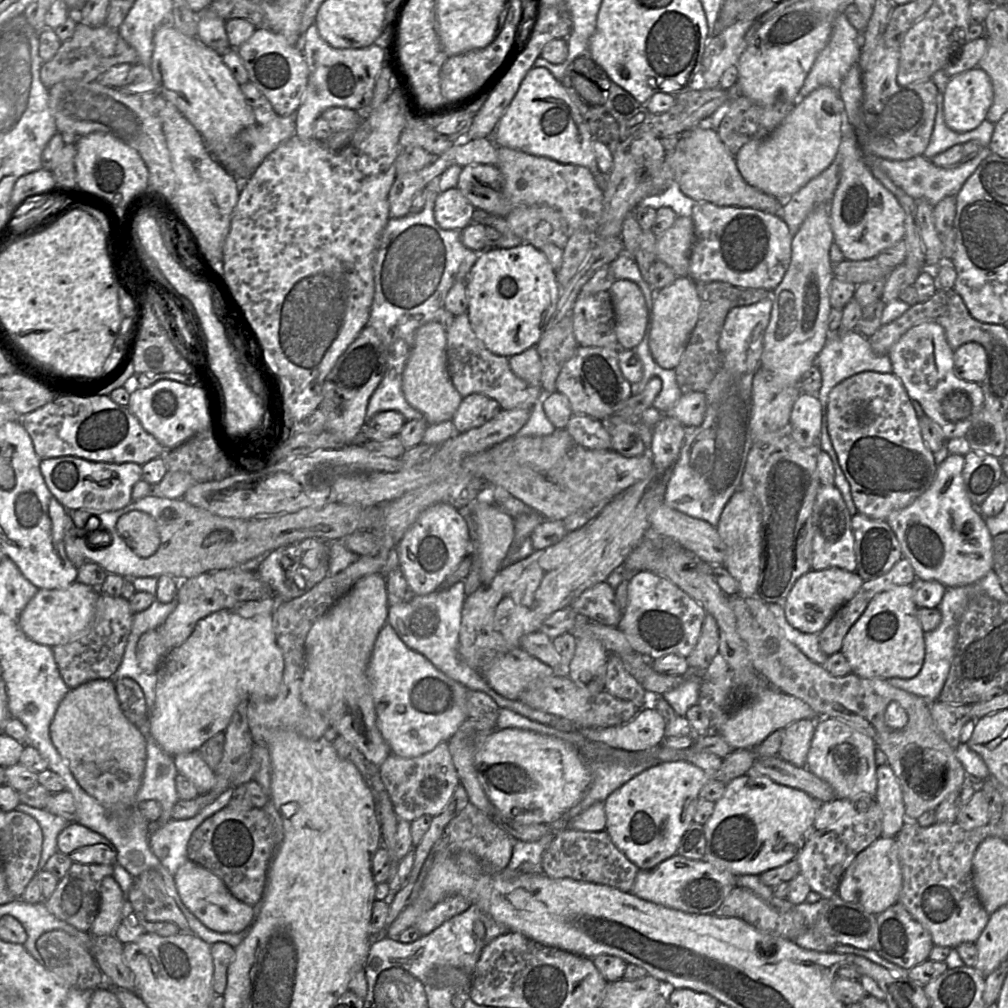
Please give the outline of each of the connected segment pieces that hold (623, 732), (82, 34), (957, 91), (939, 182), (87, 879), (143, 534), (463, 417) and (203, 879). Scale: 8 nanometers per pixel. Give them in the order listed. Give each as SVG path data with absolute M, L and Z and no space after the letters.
M649 694L649 700L628 723L607 728L585 728L580 733L588 740L605 743L609 747L627 751L648 750L662 744L666 720L654 708L658 694Z
M79 22L72 37L61 44L51 60L43 62L40 79L48 89L64 80L92 82L111 67L122 63L136 65L139 63L139 57L136 50L121 37L118 30L109 28L105 24L90 27Z
M975 67L950 78L943 95L944 119L955 132L969 132L986 118L993 103L989 75Z
M985 148L975 158L953 167L939 167L923 155L915 156L908 160L876 158L876 160L870 161L870 167L877 166L880 168L896 186L913 199L927 201L935 207L945 197L956 196L966 180L990 153L990 150Z
M73 862L67 874L59 880L52 895L43 902L48 911L57 919L79 931L89 932L99 909L101 881L112 874L112 865Z
M132 511L121 516L116 528L126 544L141 557L153 555L160 546L157 524L145 512Z
M470 394L462 399L451 421L458 433L465 433L483 426L501 409L495 399L483 394Z
M187 860L173 877L184 906L208 929L219 933L238 933L252 921L253 906L236 899L224 882L206 868Z

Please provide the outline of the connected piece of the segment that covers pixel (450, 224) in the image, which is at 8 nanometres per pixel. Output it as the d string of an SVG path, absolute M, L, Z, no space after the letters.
M458 188L440 192L434 206L434 218L444 230L461 231L473 222L475 207Z

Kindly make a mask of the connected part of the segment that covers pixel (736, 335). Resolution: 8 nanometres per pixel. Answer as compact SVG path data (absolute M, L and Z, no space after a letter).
M768 297L728 312L718 340L721 366L703 392L706 399L703 422L698 427L687 429L685 442L666 482L664 501L668 506L714 527L717 527L731 496L741 488L752 446L752 382L760 367L771 310L772 299Z

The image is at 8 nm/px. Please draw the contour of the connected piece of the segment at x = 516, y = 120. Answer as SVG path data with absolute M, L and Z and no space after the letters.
M532 67L527 72L491 139L497 146L545 157L561 164L586 167L599 187L605 190L608 175L599 171L589 129L565 87L546 68Z

